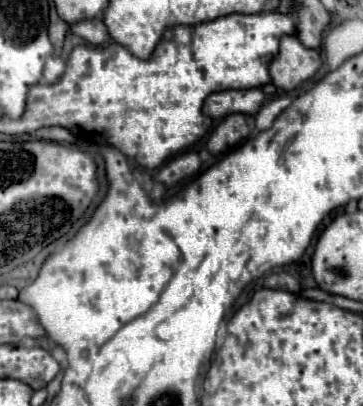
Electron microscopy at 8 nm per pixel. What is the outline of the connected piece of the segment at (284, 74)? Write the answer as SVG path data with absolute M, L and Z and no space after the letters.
M283 36L279 54L269 64L271 80L277 88L293 90L311 78L321 66L321 50L305 48L295 36Z

